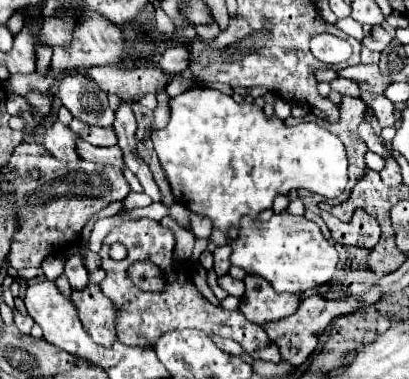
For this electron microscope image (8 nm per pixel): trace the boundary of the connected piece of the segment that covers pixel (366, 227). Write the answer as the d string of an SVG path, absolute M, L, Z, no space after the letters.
M357 209L353 219L343 227L333 227L331 235L341 245L373 249L379 243L381 231L379 231L379 223L373 217L369 217L363 209Z

